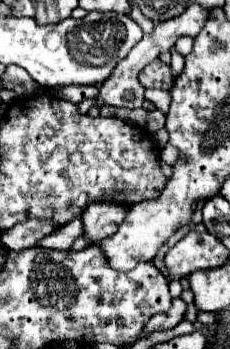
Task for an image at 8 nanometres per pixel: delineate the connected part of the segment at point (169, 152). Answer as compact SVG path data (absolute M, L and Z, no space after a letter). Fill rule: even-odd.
M166 144L166 146L160 151L160 159L172 166L180 157L180 152L176 147Z

